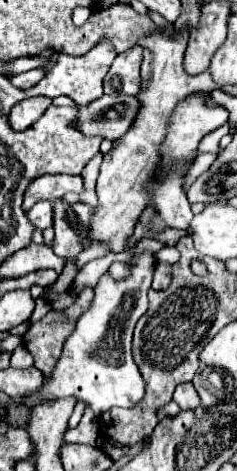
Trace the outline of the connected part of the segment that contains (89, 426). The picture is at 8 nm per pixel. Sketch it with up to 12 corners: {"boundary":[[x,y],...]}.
{"boundary":[[89,406],[79,426],[65,430],[63,440],[101,446],[98,417]]}

